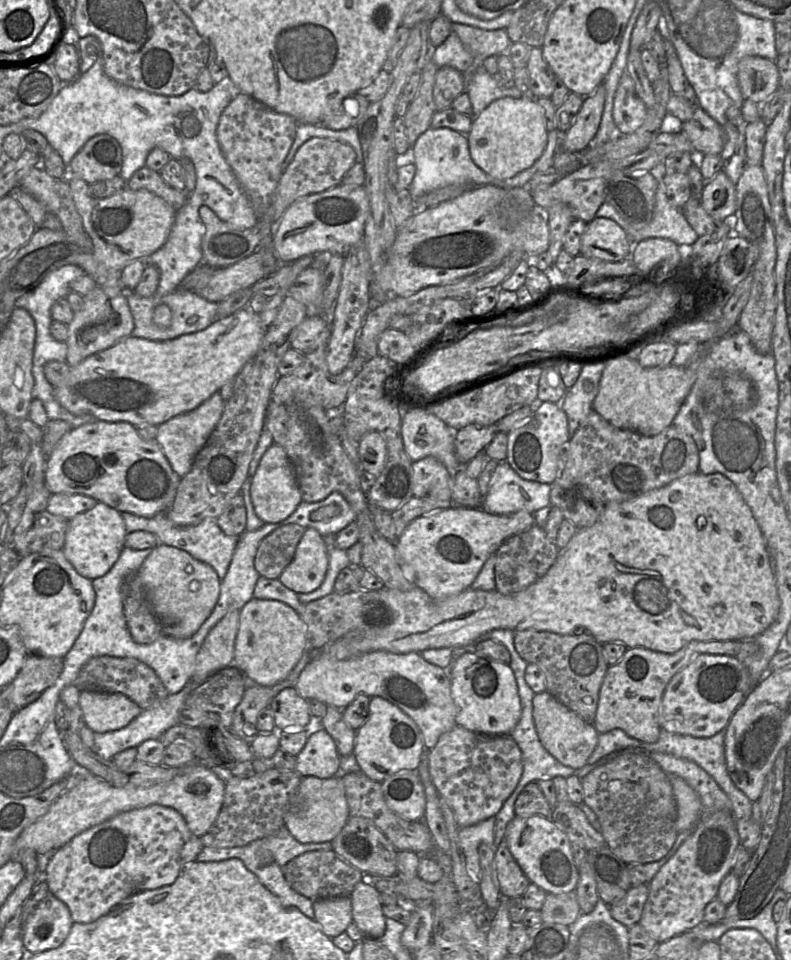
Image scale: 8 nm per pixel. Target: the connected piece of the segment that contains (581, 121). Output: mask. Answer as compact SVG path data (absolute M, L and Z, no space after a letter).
M602 84L593 94L584 97L583 105L572 126L562 133L562 149L581 152L588 147L600 127L605 96L606 91Z

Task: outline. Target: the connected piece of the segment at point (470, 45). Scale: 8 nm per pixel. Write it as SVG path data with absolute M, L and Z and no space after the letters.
M452 23L452 32L459 37L464 47L476 61L480 61L480 64L487 57L506 53L512 44L506 29L484 30Z

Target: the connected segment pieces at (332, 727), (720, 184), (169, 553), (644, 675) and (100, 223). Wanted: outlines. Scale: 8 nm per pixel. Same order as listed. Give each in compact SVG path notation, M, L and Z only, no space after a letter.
M327 706L327 710L316 724L322 727L333 739L340 756L353 753L356 730L345 722L342 709Z
M719 172L705 182L701 205L713 219L729 221L736 210L736 185L724 172Z
M159 543L145 558L137 575L153 612L162 623L164 636L177 639L193 636L211 614L219 597L221 581L216 571L177 547Z
M693 640L673 654L646 648L627 648L622 658L608 667L599 692L598 707L592 723L599 734L621 729L629 737L654 743L660 734L660 704L669 681L700 654L751 656L758 652L755 640Z
M70 174L64 179L68 180L83 228L93 243L94 255L107 267L121 271L134 260L146 259L166 242L176 211L161 197L144 189L126 187L112 196L96 198L84 180Z

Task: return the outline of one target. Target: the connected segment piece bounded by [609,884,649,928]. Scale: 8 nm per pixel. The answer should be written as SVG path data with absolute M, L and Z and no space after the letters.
M648 884L631 886L620 902L609 907L611 916L627 928L638 923L648 894Z

